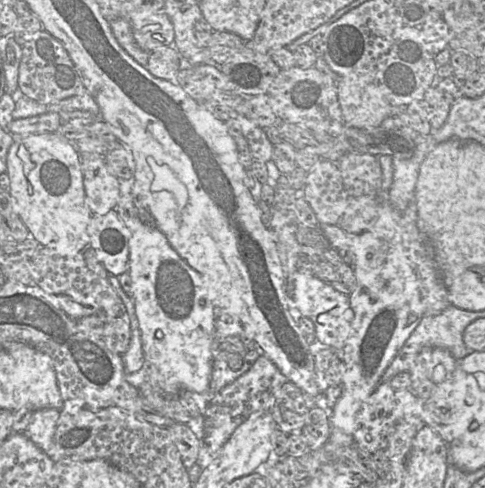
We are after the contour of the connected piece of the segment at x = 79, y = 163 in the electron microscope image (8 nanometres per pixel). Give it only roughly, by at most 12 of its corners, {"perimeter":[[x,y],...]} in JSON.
{"perimeter":[[15,136],[9,193],[40,247],[75,256],[116,209],[104,156]]}

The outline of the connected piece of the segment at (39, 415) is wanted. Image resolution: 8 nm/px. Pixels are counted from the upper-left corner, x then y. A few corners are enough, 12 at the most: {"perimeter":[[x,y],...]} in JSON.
{"perimeter":[[36,410],[24,432],[49,456],[60,410]]}

